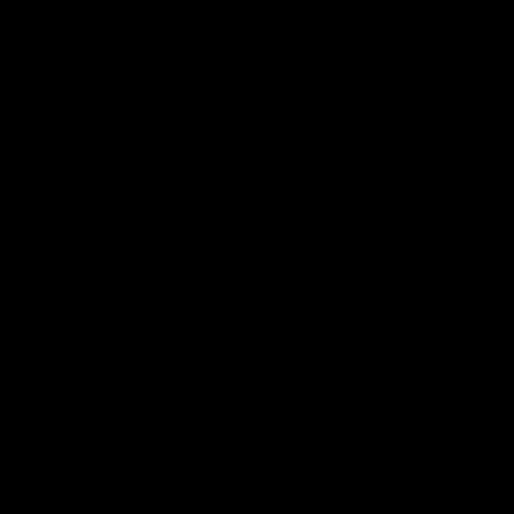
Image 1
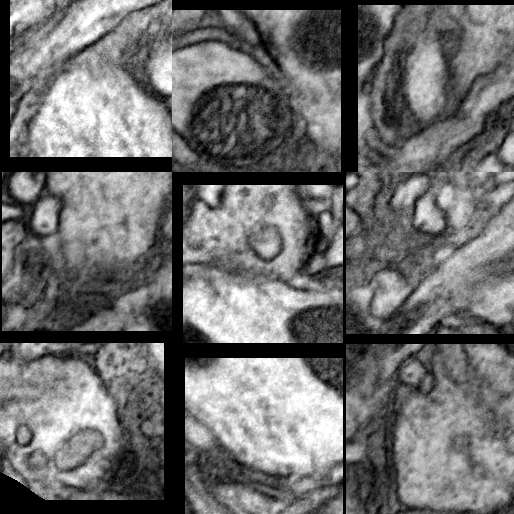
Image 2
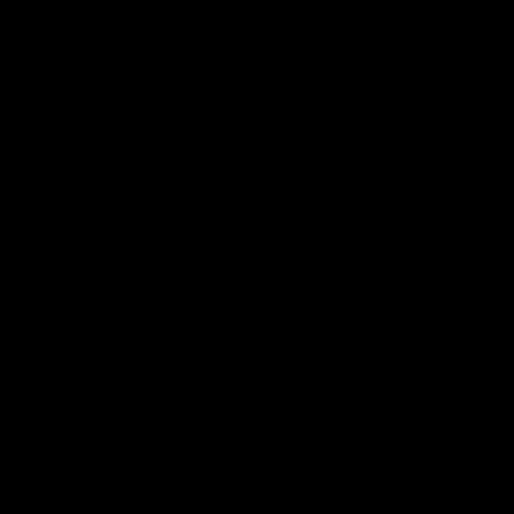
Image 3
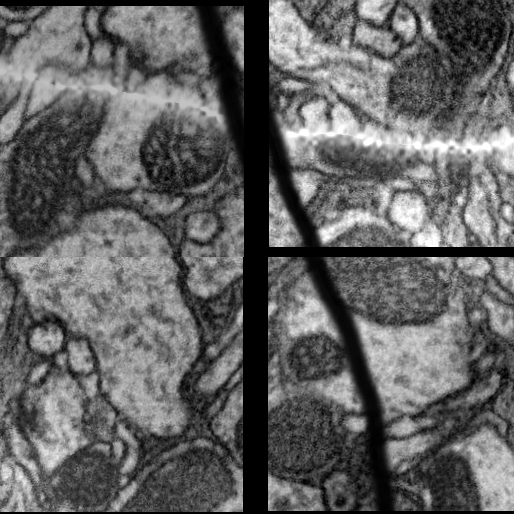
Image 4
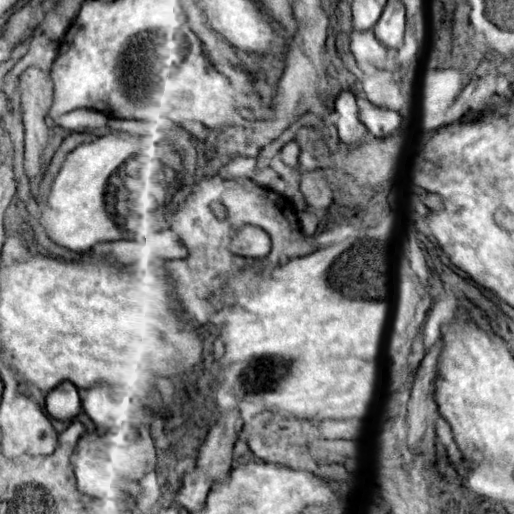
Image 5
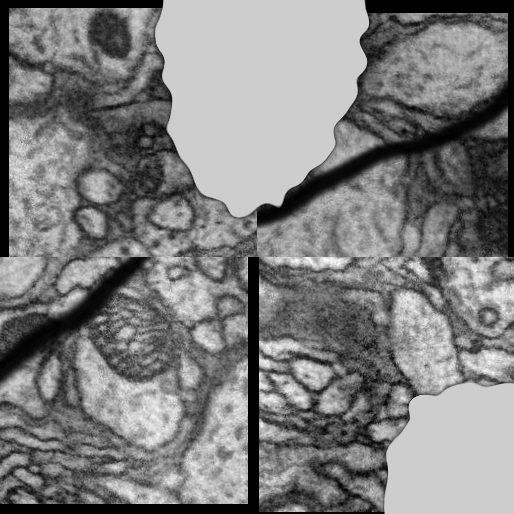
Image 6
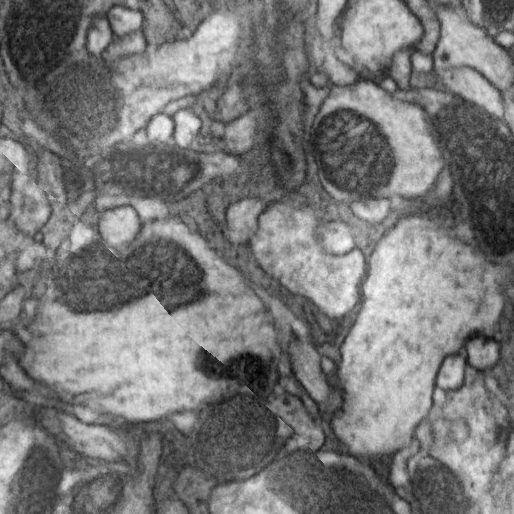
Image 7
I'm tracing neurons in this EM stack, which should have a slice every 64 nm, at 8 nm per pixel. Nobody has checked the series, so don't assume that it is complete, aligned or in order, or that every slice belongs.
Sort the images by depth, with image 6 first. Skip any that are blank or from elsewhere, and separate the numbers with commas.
6, 5, 2, 4, 7

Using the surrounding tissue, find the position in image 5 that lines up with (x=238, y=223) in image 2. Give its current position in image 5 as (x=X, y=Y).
(x=218, y=249)

